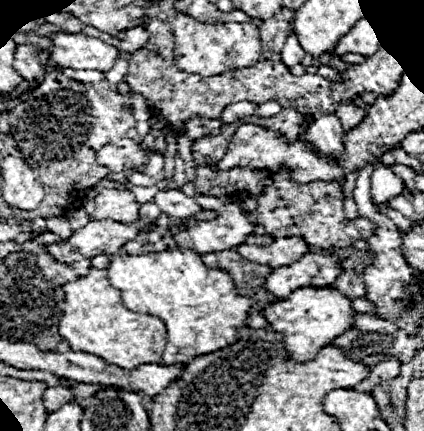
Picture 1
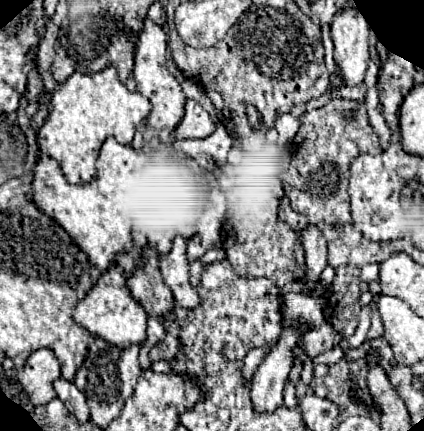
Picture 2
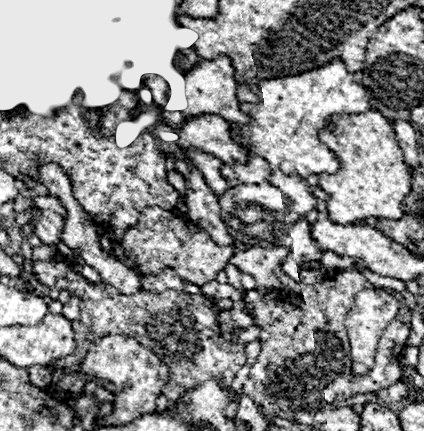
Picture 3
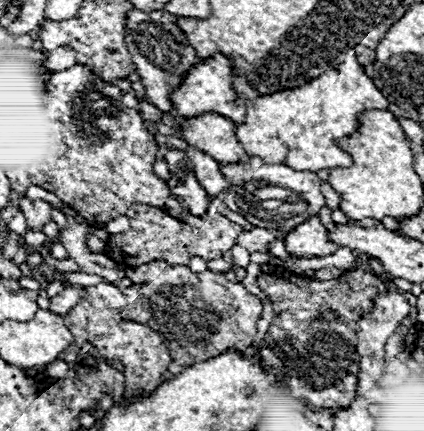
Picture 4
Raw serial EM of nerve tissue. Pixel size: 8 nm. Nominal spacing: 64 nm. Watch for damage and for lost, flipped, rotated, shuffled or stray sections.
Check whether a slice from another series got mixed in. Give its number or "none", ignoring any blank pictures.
none

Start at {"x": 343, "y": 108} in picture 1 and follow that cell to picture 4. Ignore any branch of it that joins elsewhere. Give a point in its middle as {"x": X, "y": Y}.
{"x": 37, "y": 212}

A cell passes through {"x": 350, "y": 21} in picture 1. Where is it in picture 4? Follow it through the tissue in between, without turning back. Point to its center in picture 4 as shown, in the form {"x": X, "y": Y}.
{"x": 35, "y": 345}

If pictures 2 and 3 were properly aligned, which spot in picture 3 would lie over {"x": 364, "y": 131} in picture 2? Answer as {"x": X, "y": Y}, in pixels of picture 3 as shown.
{"x": 187, "y": 398}

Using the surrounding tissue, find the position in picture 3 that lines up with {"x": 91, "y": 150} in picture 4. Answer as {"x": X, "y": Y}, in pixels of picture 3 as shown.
{"x": 101, "y": 152}

